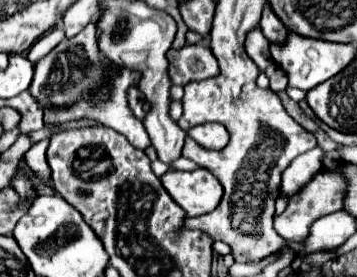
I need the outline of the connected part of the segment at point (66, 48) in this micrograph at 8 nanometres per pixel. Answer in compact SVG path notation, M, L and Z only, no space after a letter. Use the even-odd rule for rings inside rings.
M91 21L77 37L63 39L49 55L35 63L35 75L29 85L29 93L41 107L73 105L73 101L81 101L81 97L89 97L93 93L97 81L101 81L101 53L95 45L95 35L95 23Z

